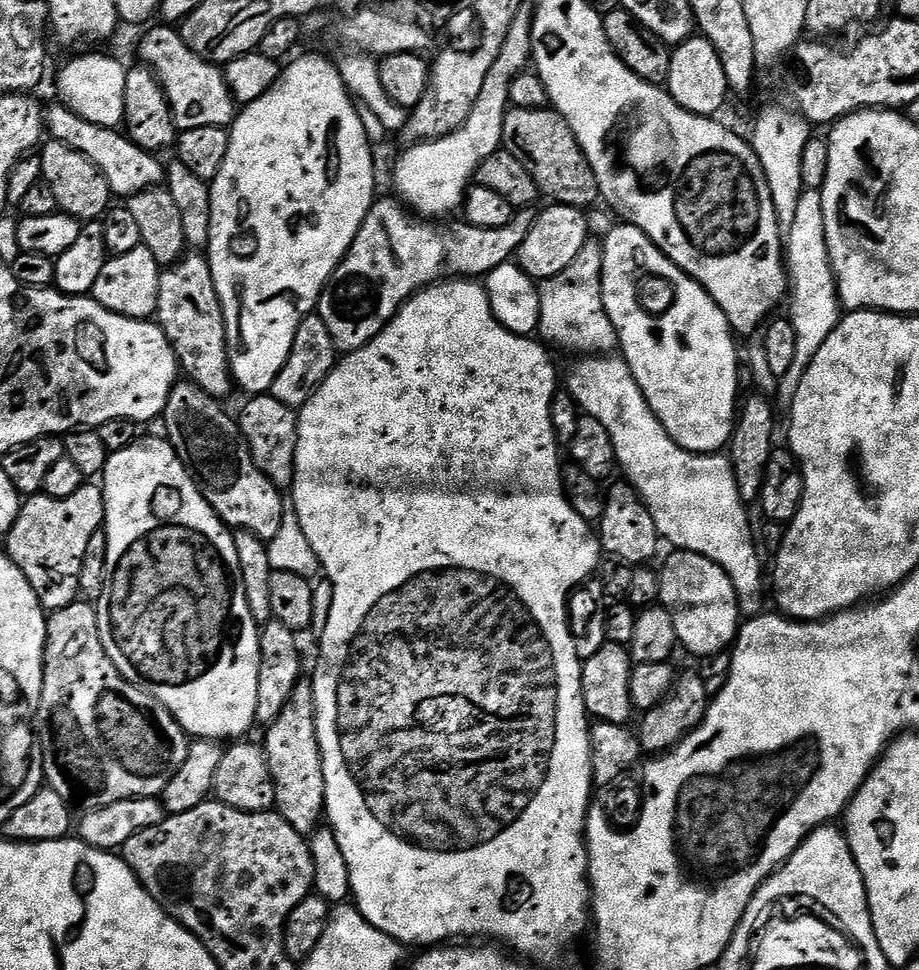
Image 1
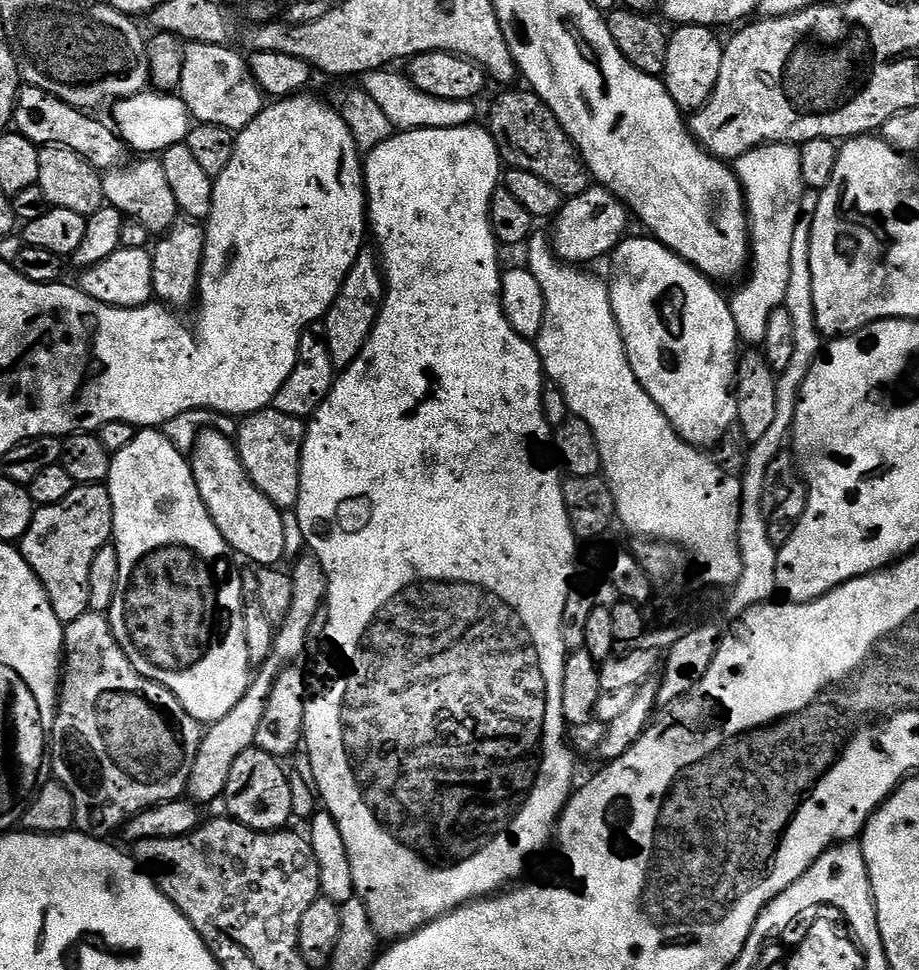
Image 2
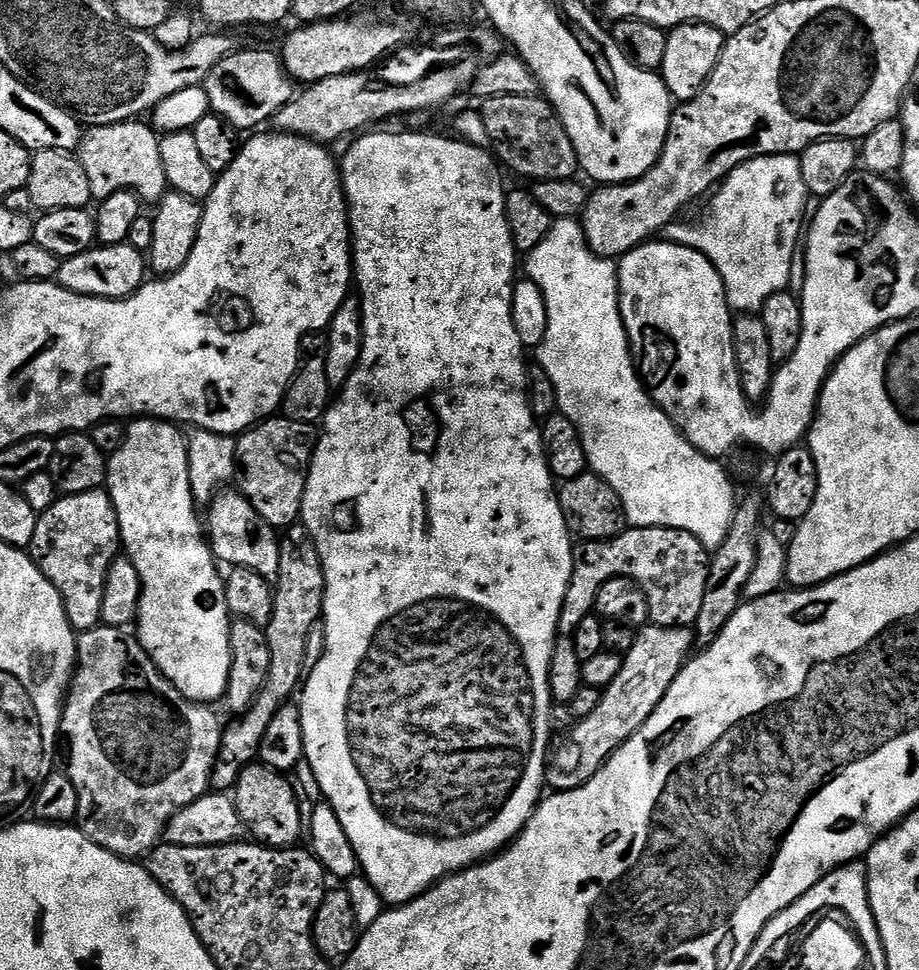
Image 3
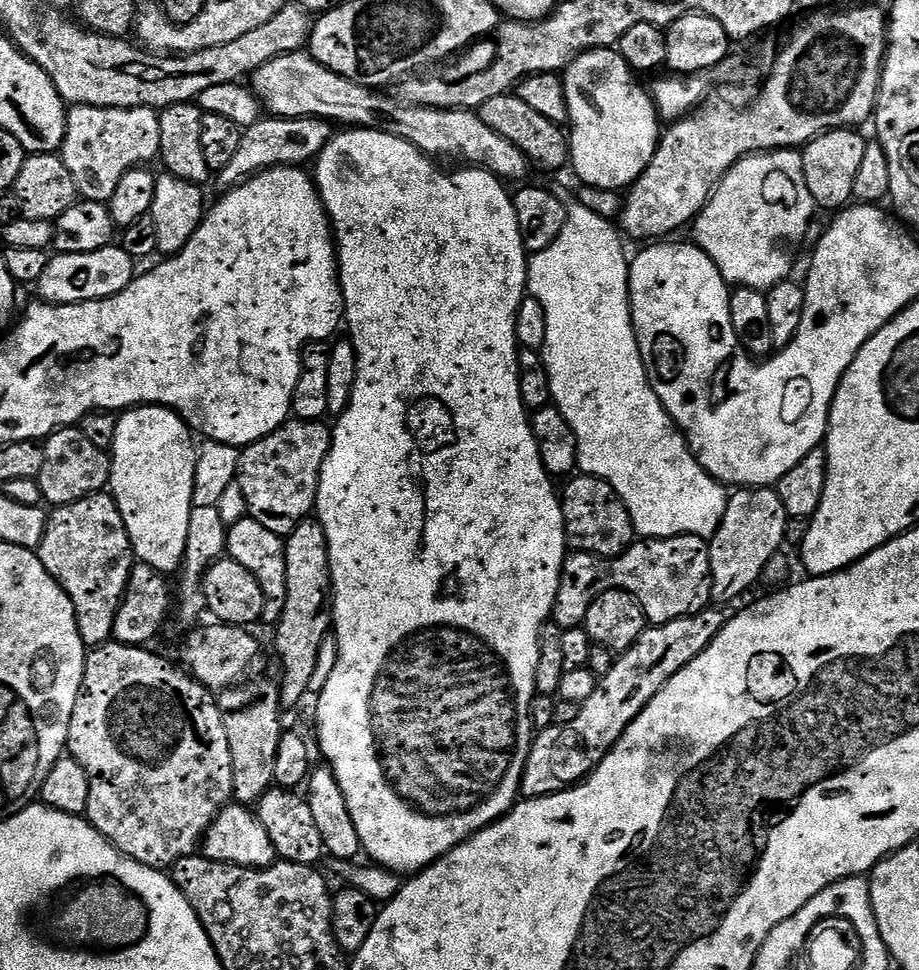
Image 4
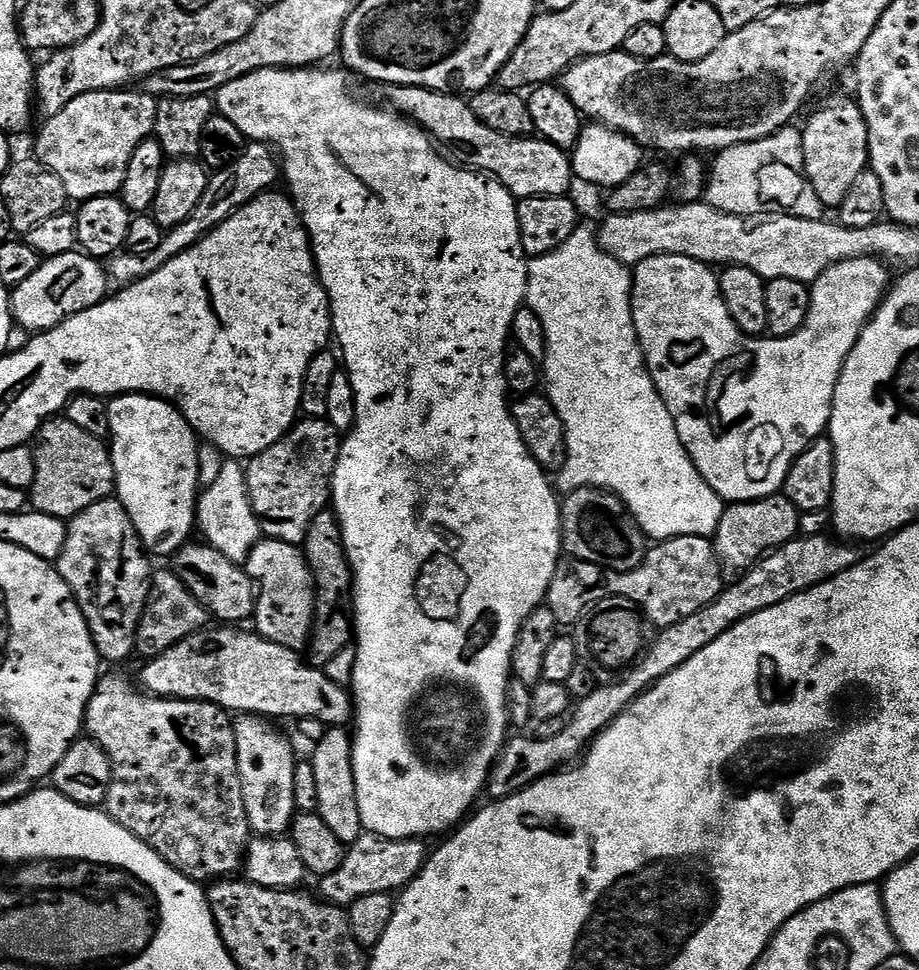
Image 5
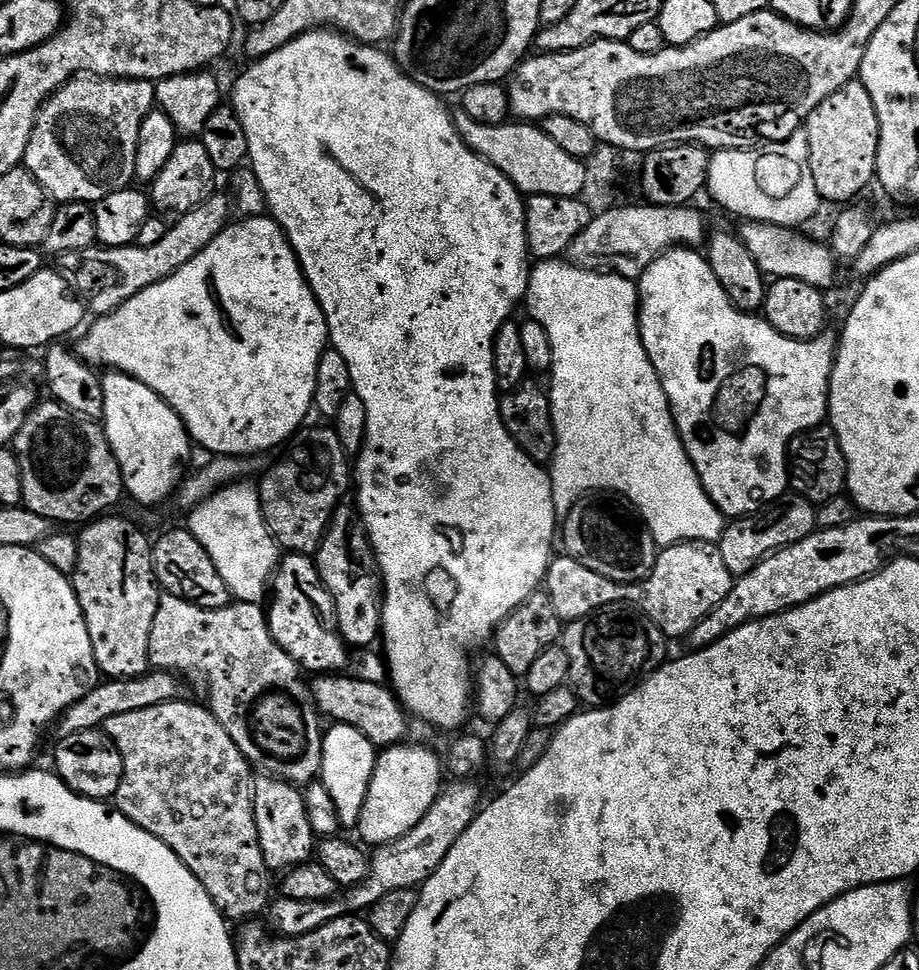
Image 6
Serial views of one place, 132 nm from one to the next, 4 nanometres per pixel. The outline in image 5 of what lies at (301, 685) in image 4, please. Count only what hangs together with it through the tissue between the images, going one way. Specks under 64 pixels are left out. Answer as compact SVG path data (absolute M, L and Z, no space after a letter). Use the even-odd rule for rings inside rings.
M335 511L320 512L318 518L310 522L310 530L306 530L302 551L312 571L312 580L316 584L316 610L312 615L312 634L306 649L306 656L308 655L307 659L311 663L325 666L354 640L354 624L345 608L346 602L351 601L354 587L352 568L348 564L340 520L336 517Z

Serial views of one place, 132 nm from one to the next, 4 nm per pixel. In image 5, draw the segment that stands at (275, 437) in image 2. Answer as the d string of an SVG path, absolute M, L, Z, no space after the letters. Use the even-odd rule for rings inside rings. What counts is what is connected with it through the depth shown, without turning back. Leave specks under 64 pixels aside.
M304 418L293 424L281 440L274 442L274 446L262 450L262 454L247 461L246 486L250 506L260 519L260 531L267 539L303 545L306 530L310 530L310 522L314 522L314 518L318 518L318 514L329 507L332 499L332 475L338 462L341 443L341 433L336 432L327 419Z

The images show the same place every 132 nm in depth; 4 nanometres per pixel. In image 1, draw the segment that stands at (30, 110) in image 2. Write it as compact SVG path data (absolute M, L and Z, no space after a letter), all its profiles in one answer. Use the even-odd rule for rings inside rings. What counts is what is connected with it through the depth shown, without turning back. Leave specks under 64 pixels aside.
M59 102L53 104L53 108L49 107L46 112L47 135L86 154L86 158L90 158L90 162L94 162L94 166L102 170L113 197L127 198L139 192L145 192L147 188L165 183L166 168L163 163L160 165L161 157L157 153L142 150L133 140L129 140L123 131L98 126L94 122L86 122L78 114L74 114L70 108L65 108L63 104Z

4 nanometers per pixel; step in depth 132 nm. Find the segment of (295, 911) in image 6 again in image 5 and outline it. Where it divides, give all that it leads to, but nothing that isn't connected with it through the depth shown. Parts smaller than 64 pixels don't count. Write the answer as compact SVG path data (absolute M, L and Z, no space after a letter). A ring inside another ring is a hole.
M362 834L354 843L347 845L342 866L334 870L334 874L319 877L319 899L329 904L347 906L358 902L365 894L393 894L407 888L408 884L424 868L428 861L430 848L423 839L391 840L381 836Z

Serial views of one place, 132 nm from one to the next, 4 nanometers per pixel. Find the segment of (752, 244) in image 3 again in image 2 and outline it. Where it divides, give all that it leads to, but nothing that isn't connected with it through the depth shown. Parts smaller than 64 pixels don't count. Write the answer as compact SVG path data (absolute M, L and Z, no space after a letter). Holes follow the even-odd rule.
M761 144L742 154L734 162L734 171L744 188L744 201L748 204L748 235L750 237L750 267L747 269L748 281L730 296L732 317L737 337L741 341L766 338L766 322L770 314L778 310L786 298L786 286L790 286L790 246L794 243L794 226L800 221L800 207L805 194L802 178L802 158L795 144Z

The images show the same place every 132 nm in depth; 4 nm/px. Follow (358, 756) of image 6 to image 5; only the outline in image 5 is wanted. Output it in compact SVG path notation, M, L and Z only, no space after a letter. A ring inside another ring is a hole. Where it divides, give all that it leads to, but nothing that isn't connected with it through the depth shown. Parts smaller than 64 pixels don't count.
M332 726L316 744L310 756L314 766L314 783L318 785L318 806L316 812L330 826L334 838L346 846L352 844L364 832L364 823L358 814L358 798L354 786L354 768L352 766L352 736L344 733L340 726Z

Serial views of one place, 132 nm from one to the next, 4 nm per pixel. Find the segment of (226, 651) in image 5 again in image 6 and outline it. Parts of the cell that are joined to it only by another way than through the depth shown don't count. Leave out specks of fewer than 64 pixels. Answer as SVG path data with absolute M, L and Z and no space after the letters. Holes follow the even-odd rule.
M149 670L143 676L135 676L129 680L105 679L86 694L86 698L78 698L74 706L70 706L58 721L60 736L78 734L82 730L100 730L110 718L118 714L134 714L134 710L146 710L150 706L166 704L169 700L177 699L177 677L171 672ZM320 674L311 681L312 700L321 717L337 724L345 724L370 738L377 749L392 748L403 744L408 737L409 713L396 699L391 687L374 682L362 682L349 674Z

